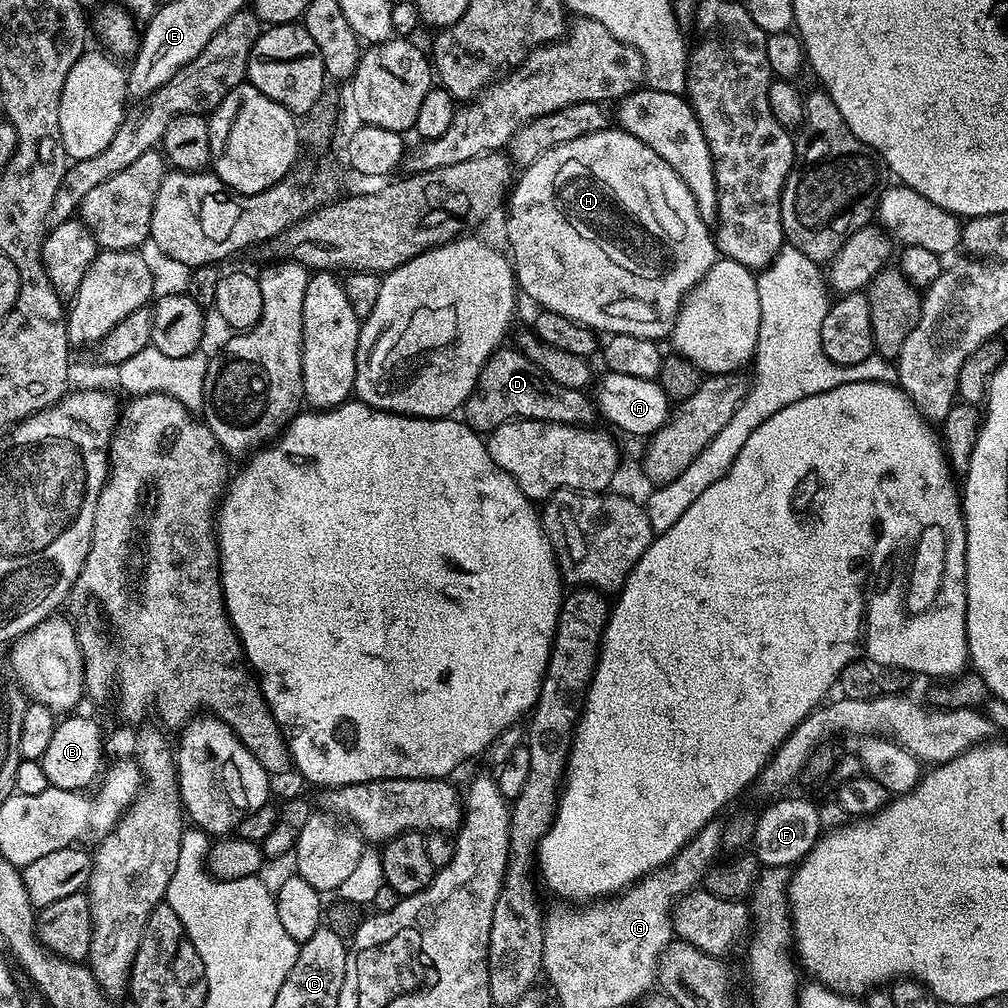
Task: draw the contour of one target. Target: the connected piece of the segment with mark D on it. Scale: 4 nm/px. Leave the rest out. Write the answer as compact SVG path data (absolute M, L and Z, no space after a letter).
M501 346L486 362L486 366L482 366L482 374L478 378L476 389L472 391L463 406L462 416L471 428L481 434L487 434L493 432L498 426L510 423L511 420L549 420L555 424L592 426L597 423L598 409L593 397L587 391L558 386L554 378L547 376L542 368L530 362L530 358L526 358L515 347Z

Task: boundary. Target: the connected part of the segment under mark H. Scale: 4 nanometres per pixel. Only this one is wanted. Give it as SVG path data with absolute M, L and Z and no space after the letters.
M618 126L603 128L600 132L586 134L582 138L574 138L574 142L562 142L562 146L554 146L554 150L546 150L542 158L534 161L529 168L519 173L518 179L510 189L506 200L508 208L508 244L512 247L511 259L514 261L516 283L519 291L524 292L546 311L553 311L563 318L573 320L591 328L596 334L630 334L638 338L646 338L657 342L663 341L676 325L676 315L680 313L680 305L692 288L718 259L718 249L713 229L709 221L702 218L698 206L694 202L694 194L690 194L690 186L678 178L678 174L670 167L670 162L662 162L646 142L638 142L634 134L624 132Z

